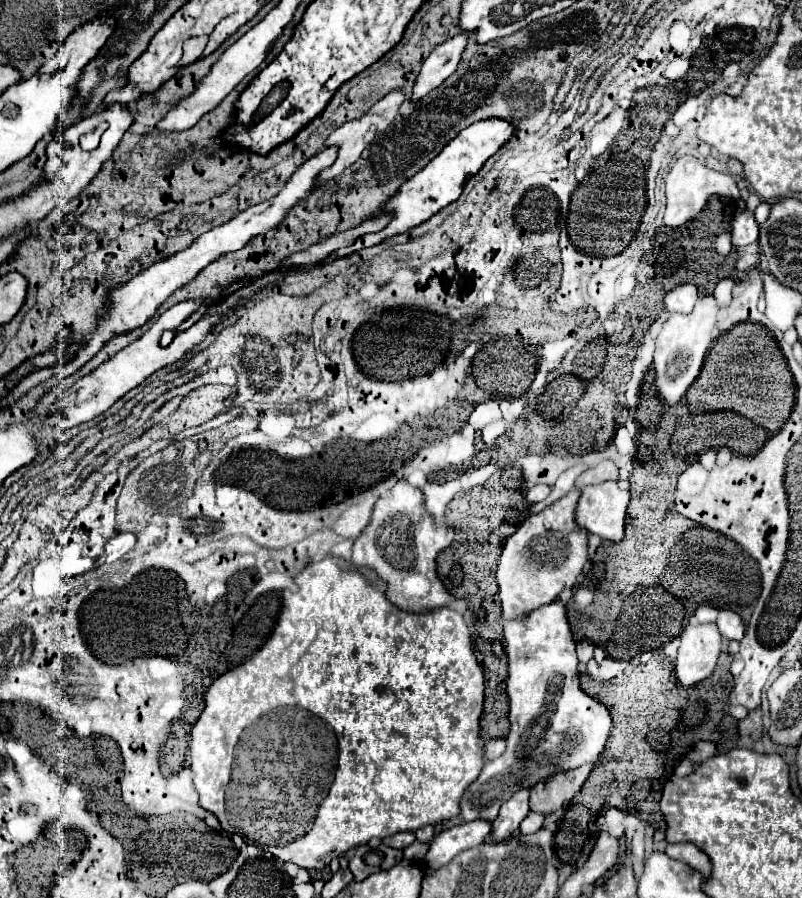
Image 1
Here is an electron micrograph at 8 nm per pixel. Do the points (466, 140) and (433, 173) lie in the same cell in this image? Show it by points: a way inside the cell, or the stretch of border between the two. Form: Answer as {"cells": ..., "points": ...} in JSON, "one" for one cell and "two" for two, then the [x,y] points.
{"cells":"one","points":[[447,153]]}

